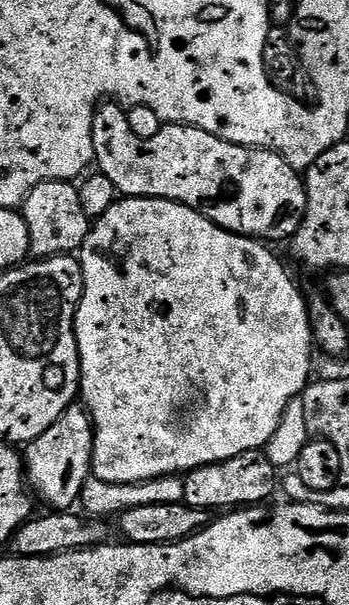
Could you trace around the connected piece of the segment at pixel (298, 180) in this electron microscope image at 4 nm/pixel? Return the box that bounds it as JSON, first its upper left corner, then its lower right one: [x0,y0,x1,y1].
[91,103,307,243]

